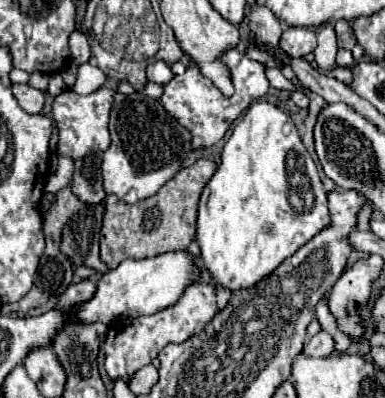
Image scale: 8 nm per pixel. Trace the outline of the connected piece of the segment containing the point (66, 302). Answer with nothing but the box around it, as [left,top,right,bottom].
[57,280,95,312]

